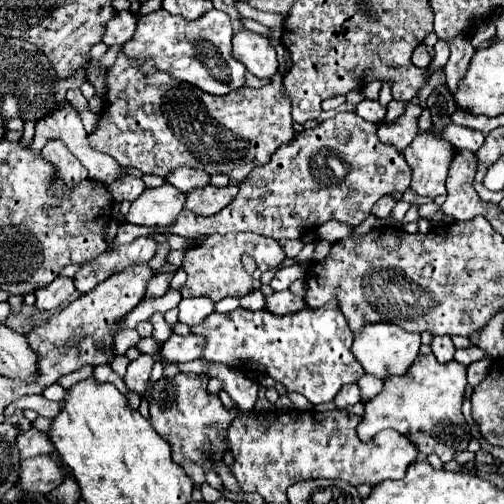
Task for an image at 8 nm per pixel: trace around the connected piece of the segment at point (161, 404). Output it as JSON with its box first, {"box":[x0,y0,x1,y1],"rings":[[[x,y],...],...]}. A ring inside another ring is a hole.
{"box":[150,374,236,486],"rings":[[[176,374],[174,378],[158,380],[152,390],[154,402],[150,404],[150,422],[154,430],[170,444],[172,460],[184,468],[196,486],[204,484],[204,472],[212,470],[212,462],[222,460],[228,450],[226,430],[236,418],[228,412],[218,396],[208,394],[208,378],[202,374]]]}

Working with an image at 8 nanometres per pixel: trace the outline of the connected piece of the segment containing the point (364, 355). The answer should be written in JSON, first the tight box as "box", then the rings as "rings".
{"box":[352,324,421,380],"rings":[[[368,324],[360,334],[354,336],[352,352],[366,370],[366,374],[386,380],[390,376],[406,374],[414,360],[418,358],[420,346],[421,335],[418,332],[406,332],[396,324]]]}

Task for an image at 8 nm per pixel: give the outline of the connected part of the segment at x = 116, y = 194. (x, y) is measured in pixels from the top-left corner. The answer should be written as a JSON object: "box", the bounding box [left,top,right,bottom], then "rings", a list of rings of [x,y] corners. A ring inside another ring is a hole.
{"box":[106,176,144,202],"rings":[[[124,176],[120,180],[114,180],[106,188],[108,188],[110,198],[114,202],[122,202],[122,200],[130,200],[132,202],[144,192],[144,182],[140,178],[134,178],[134,176]]]}

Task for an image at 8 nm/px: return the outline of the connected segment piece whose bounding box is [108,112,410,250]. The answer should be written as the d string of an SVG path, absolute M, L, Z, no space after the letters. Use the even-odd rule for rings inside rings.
M340 112L334 118L320 122L316 128L296 134L296 138L290 144L278 148L278 152L272 154L268 164L254 168L248 174L248 178L240 184L240 192L236 194L234 202L222 208L222 212L202 218L202 216L194 216L194 212L190 210L182 210L178 218L174 220L174 224L170 224L170 228L144 228L144 226L124 222L118 226L118 236L114 238L108 250L118 248L122 244L130 244L132 240L140 236L148 236L148 234L152 236L154 234L178 234L186 238L196 238L198 234L256 232L256 234L272 236L278 240L299 239L302 238L304 232L316 230L328 220L338 220L348 226L360 226L368 218L378 198L382 198L384 194L406 192L406 190L410 190L410 166L406 164L404 156L394 146L382 144L376 138L376 126L372 122L362 120L354 112Z

